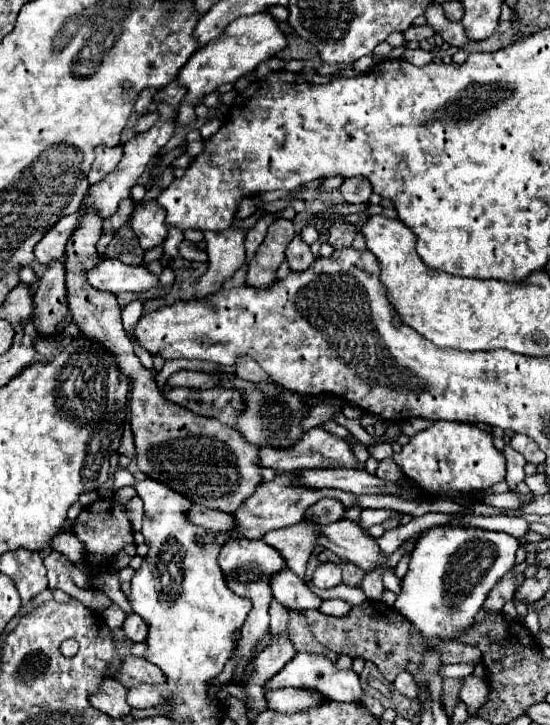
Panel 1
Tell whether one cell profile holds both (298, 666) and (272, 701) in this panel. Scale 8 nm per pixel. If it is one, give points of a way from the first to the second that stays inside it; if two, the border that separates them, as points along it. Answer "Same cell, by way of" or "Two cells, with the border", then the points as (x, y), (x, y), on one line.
Two cells, with the border (266, 692), (269, 692), (273, 689), (284, 689), (289, 687), (308, 689)

